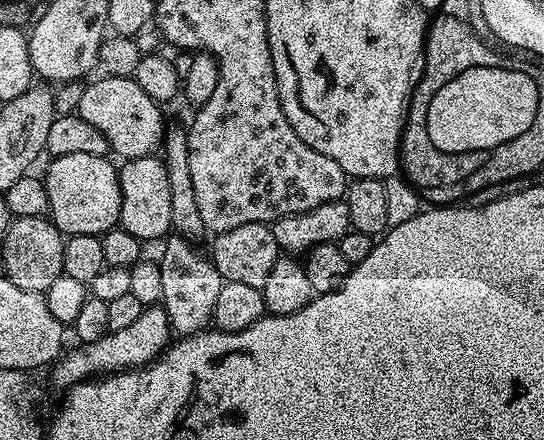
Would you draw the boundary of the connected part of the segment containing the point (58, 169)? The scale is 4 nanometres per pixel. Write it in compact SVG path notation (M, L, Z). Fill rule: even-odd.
M64 151L47 168L47 176L42 177L47 191L47 212L52 224L56 224L59 231L67 236L97 236L119 224L121 210L121 190L119 189L119 173L116 165L110 164L107 156L98 156L88 152L69 154Z

